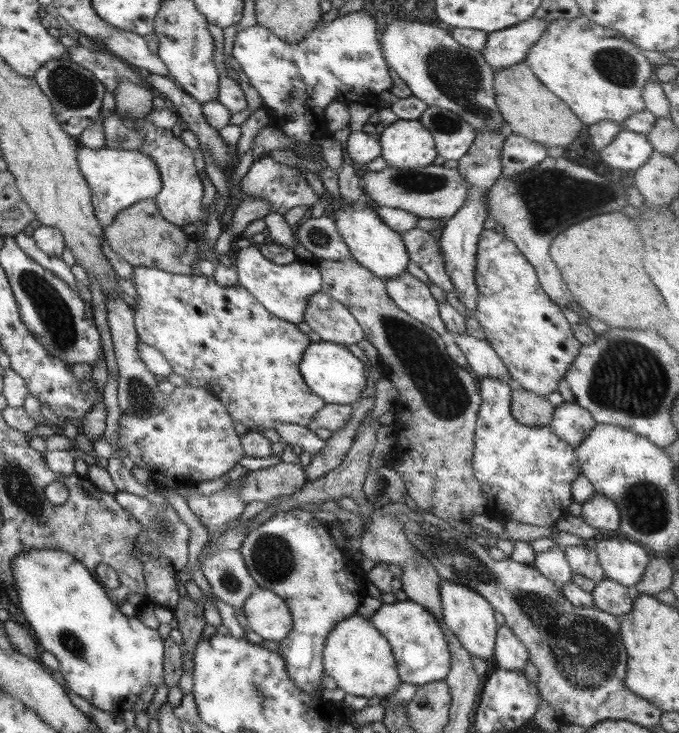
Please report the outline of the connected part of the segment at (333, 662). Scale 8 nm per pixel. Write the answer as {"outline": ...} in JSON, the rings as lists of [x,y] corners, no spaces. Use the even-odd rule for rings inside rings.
{"outline":[[[354,614],[350,618],[340,621],[328,635],[323,650],[323,669],[325,674],[333,678],[337,686],[346,694],[367,699],[378,697],[383,702],[392,699],[397,686],[400,686],[402,682],[390,643],[371,623],[371,619],[359,614]]]}

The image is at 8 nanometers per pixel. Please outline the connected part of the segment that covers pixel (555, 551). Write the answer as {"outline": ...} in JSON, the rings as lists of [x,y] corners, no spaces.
{"outline":[[[558,546],[550,548],[548,552],[538,553],[533,565],[540,574],[543,574],[558,587],[570,582],[574,573],[572,567],[569,566],[565,552],[562,552]]]}

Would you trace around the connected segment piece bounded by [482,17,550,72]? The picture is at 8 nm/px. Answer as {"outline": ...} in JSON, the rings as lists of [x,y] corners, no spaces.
{"outline":[[[531,17],[488,35],[482,54],[493,72],[524,62],[528,51],[543,36],[550,22]]]}

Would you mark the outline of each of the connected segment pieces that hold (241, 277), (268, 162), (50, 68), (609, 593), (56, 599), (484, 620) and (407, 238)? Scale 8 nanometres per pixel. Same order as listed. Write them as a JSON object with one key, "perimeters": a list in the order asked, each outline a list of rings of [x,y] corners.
{"perimeters":[[[[252,244],[246,249],[240,249],[234,267],[237,270],[238,282],[249,290],[268,312],[292,324],[297,325],[303,321],[308,296],[321,290],[322,277],[315,263],[306,265],[294,261],[279,265],[266,259],[258,245]]],[[[262,155],[258,159],[255,158],[248,172],[241,179],[240,185],[243,195],[269,202],[270,213],[280,215],[286,215],[288,211],[298,206],[306,206],[311,209],[320,198],[298,169],[280,164],[270,156]]],[[[64,53],[58,60],[44,64],[42,69],[36,72],[34,80],[49,96],[56,120],[71,137],[79,139],[80,134],[101,116],[104,84],[101,84],[92,72],[74,64],[67,53]]],[[[602,579],[591,592],[596,607],[617,618],[633,609],[634,593],[616,581]]],[[[33,549],[20,553],[12,559],[11,569],[20,608],[36,634],[37,644],[47,659],[60,665],[59,671],[68,688],[104,712],[120,715],[126,710],[132,710],[134,714],[146,712],[158,686],[165,682],[165,644],[158,629],[146,627],[138,617],[124,616],[119,604],[110,598],[108,589],[100,584],[96,576],[64,551]]],[[[443,580],[440,585],[443,617],[446,626],[458,637],[463,647],[476,658],[488,660],[494,656],[497,630],[501,623],[498,613],[480,594],[467,586]]],[[[418,227],[401,233],[409,259],[416,262],[428,275],[430,281],[444,292],[455,292],[452,281],[445,271],[445,261],[441,255],[439,242],[430,231]]]]}

